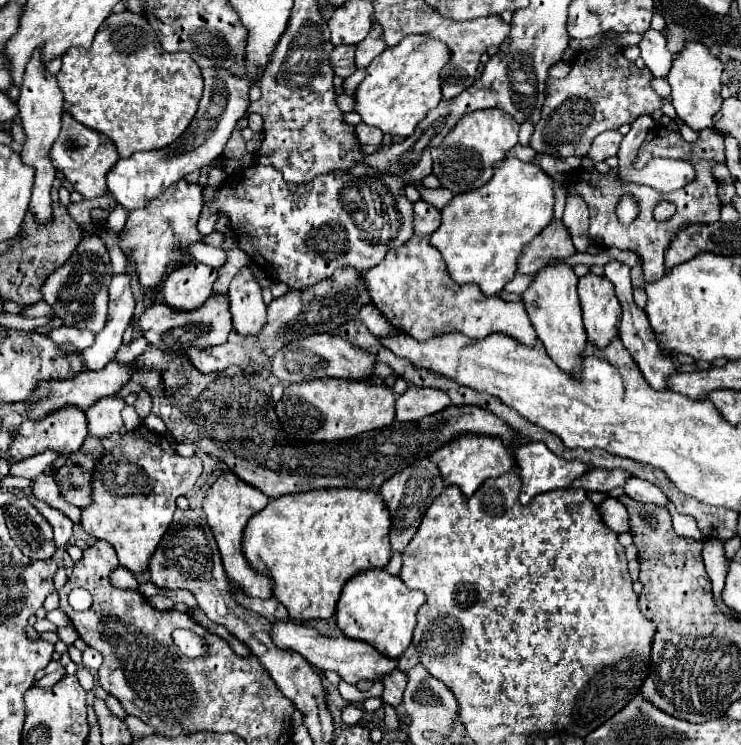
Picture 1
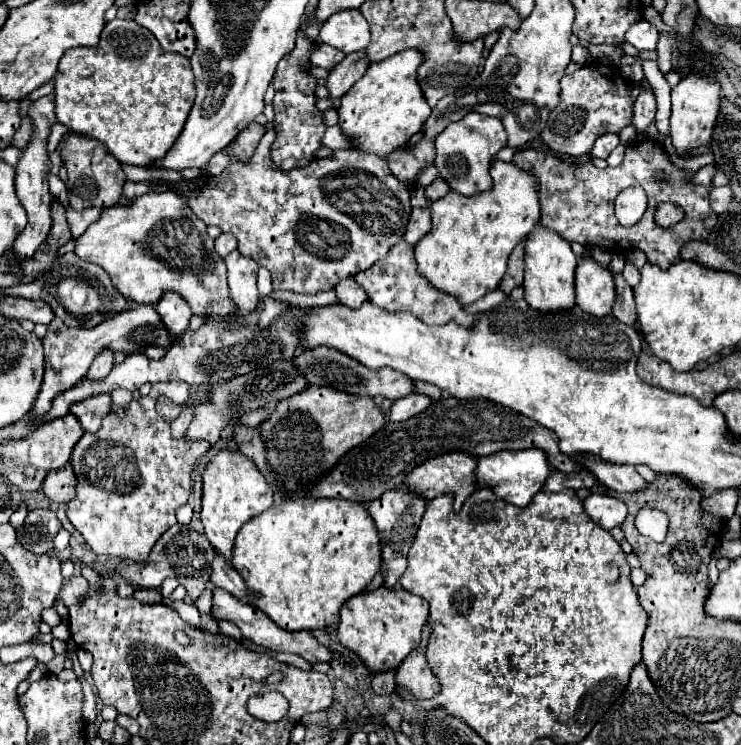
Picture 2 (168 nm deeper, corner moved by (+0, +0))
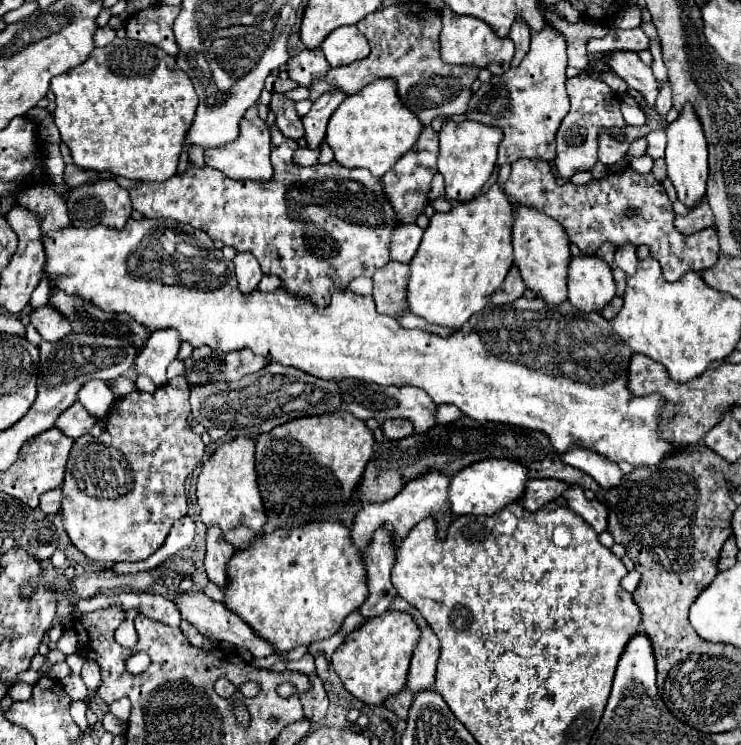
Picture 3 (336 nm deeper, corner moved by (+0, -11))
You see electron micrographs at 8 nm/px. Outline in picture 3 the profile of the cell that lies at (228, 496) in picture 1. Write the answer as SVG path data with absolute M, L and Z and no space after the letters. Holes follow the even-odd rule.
M235 437L221 443L207 463L201 469L197 479L197 501L201 507L201 521L217 525L223 531L223 537L235 547L241 549L249 545L265 525L265 511L261 507L261 495L257 487L255 473L255 441L249 437Z

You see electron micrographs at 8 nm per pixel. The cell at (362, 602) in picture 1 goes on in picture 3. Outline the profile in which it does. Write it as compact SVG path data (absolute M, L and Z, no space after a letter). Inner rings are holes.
M385 611L377 619L367 619L359 631L347 635L331 655L333 669L351 695L367 705L381 705L387 697L405 691L409 663L419 635L421 631L409 613Z

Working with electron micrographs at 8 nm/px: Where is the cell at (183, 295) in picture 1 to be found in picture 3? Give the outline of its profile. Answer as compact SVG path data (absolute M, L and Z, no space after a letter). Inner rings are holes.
M155 331L135 357L135 373L151 377L157 387L163 387L167 383L167 365L177 357L179 345L177 331Z

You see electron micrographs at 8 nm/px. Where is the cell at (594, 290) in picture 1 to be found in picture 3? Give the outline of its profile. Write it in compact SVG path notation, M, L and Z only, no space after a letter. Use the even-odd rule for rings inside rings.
M579 255L569 261L567 299L581 311L601 311L615 295L611 267L597 255Z

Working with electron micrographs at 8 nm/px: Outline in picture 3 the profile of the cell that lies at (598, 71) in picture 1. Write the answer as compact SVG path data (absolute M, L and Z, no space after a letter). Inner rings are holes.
M579 73L573 79L567 79L567 93L571 99L571 111L563 119L557 131L557 159L555 167L563 179L579 171L589 171L597 163L597 135L603 127L623 127L623 115L619 111L619 97L611 87L599 79L593 79L589 73Z

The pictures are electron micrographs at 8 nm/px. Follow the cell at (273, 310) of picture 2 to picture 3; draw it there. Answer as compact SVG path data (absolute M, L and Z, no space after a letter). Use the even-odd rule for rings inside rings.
M131 219L125 229L117 231L111 227L91 227L91 229L81 229L81 227L67 227L67 229L59 229L59 231L49 231L41 235L43 245L45 245L45 253L47 253L47 261L45 261L45 275L49 277L49 285L51 289L61 289L67 295L77 295L83 301L99 307L101 311L107 313L127 313L129 317L133 317L137 323L145 325L149 331L159 331L159 329L175 329L179 333L181 341L191 343L193 347L211 347L217 353L229 353L229 351L239 351L239 349L251 349L255 355L265 357L269 363L279 363L285 367L295 367L307 375L319 377L319 379L359 379L359 381L371 381L377 385L395 385L395 387L419 387L423 391L429 393L429 397L437 403L437 405L457 405L467 417L477 419L481 423L493 421L493 423L505 423L505 425L515 425L515 427L523 427L523 429L535 429L535 431L543 431L549 439L551 445L563 453L571 447L571 443L577 443L579 447L589 447L591 451L597 451L609 459L617 461L627 461L633 467L639 465L647 465L647 467L655 467L657 463L661 463L661 459L665 459L665 455L671 455L673 451L677 451L677 445L665 443L663 439L659 439L657 431L659 431L659 413L661 413L661 397L659 395L647 395L647 397L635 397L631 395L631 391L627 389L627 369L629 369L629 359L633 355L633 351L629 351L629 347L625 347L625 343L621 343L621 339L617 339L611 323L607 319L603 319L599 313L583 313L579 309L575 309L569 301L563 301L559 305L549 305L543 299L517 299L509 305L487 305L483 311L479 311L477 315L473 315L473 319L469 319L469 323L465 323L465 327L461 327L457 333L449 335L449 337L439 337L435 333L423 331L423 329L403 329L393 317L383 315L375 309L373 297L365 297L365 295L357 295L351 289L343 289L333 293L333 299L329 301L327 307L317 307L311 299L299 297L289 293L287 289L279 289L273 293L265 293L265 291L251 291L251 293L241 293L237 287L237 277L235 277L235 267L233 263L225 257L221 257L221 251L217 251L213 247L213 241L199 229L193 229L191 225L183 225L177 221L167 221L167 219L141 219L135 221Z

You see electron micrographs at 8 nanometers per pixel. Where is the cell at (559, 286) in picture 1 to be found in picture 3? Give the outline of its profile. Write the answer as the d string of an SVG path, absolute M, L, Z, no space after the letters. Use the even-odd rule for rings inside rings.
M513 203L513 249L515 249L515 265L521 271L521 277L529 289L537 293L537 297L545 299L551 305L557 305L567 299L567 265L571 261L569 239L565 229L535 207L525 207Z

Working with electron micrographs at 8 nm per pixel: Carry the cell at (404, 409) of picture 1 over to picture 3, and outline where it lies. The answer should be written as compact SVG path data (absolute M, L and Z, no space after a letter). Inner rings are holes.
M387 419L381 423L381 429L383 429L383 435L391 441L399 441L413 433L413 425L405 419Z

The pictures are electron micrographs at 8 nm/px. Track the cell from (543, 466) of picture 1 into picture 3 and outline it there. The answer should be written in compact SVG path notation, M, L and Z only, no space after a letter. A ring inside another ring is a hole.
M483 459L463 467L459 473L449 477L447 497L451 503L451 513L455 517L461 515L495 515L505 505L515 503L527 485L527 471L521 463L513 463L511 459Z

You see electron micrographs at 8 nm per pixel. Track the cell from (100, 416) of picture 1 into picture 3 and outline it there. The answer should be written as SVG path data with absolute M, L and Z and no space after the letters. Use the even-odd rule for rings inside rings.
M77 401L67 411L63 411L55 421L55 427L71 439L77 439L77 437L89 433L93 425L95 425L95 417L89 415L85 411L85 407L81 407L81 403L77 403Z

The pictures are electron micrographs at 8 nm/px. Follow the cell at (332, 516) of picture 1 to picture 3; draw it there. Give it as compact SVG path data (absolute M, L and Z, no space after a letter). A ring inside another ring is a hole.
M317 521L305 527L275 529L269 535L259 537L253 547L237 551L227 563L227 587L225 607L239 615L261 639L265 639L277 653L287 653L313 641L323 641L335 635L345 617L361 607L365 601L365 567L353 543L349 543L349 529L343 523Z

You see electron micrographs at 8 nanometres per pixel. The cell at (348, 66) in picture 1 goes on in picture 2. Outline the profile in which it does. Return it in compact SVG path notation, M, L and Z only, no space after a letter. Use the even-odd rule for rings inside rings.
M319 44L319 50L315 48L315 52L311 56L311 64L321 66L325 70L333 70L343 58L345 58L345 52L337 50L333 46L327 46L327 44Z

